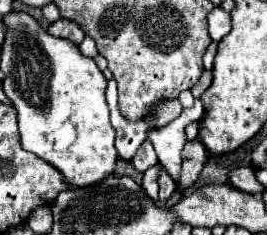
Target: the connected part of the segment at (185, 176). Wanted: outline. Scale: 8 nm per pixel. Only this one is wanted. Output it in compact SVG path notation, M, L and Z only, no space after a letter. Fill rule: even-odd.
M200 139L186 141L186 145L182 149L182 171L180 171L180 177L178 177L178 189L164 203L166 209L172 209L184 197L184 191L196 183L206 159L208 159L208 151L200 143Z

